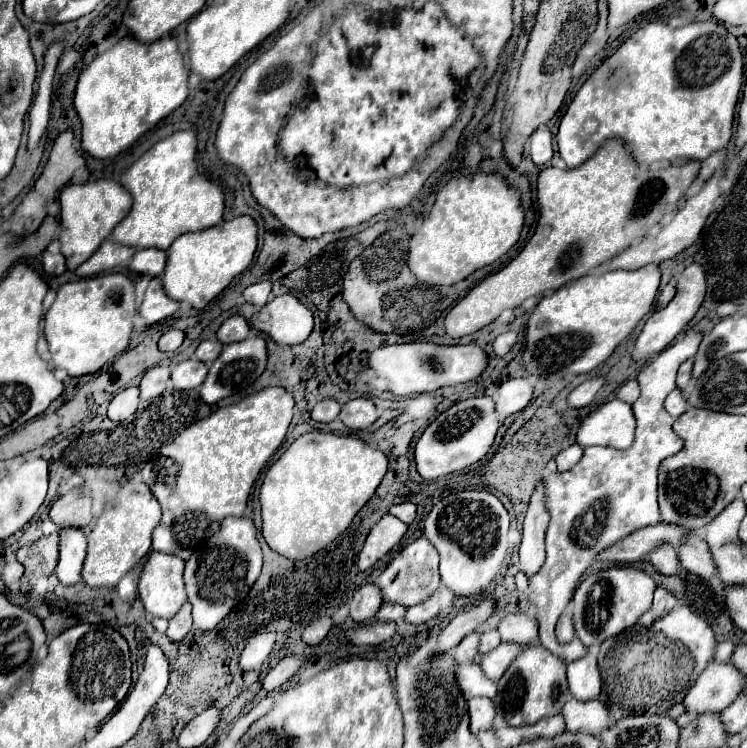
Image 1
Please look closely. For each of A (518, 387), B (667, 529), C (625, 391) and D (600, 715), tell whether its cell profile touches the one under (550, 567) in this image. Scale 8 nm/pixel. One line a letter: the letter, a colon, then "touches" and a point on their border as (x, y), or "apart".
A: apart
B: touches (626, 536)
C: touches (639, 388)
D: apart

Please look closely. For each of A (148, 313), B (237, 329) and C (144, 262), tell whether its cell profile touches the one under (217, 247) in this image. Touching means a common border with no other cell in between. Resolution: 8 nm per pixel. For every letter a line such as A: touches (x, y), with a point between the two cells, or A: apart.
A: touches (165, 291)
B: apart
C: touches (165, 262)

